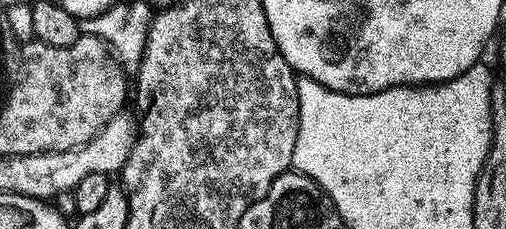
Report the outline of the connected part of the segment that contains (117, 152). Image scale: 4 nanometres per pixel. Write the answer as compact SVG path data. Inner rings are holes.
M121 111L98 133L84 145L61 153L36 153L36 196L33 201L51 202L58 195L71 193L86 175L106 173L119 174L123 170L126 159L132 150L134 140L134 121L127 117L127 112Z

